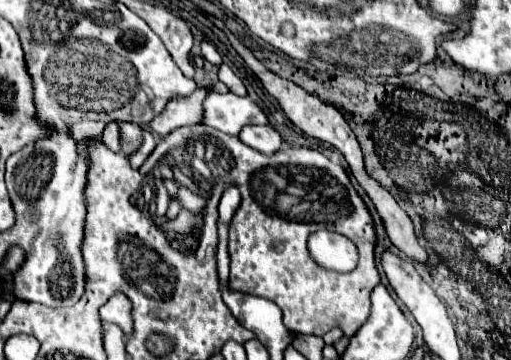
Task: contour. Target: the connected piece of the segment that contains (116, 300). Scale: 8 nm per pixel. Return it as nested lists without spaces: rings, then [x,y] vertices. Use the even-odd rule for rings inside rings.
[[[116,293],[110,298],[108,305],[102,307],[100,317],[102,317],[102,319],[108,319],[108,321],[112,321],[112,323],[116,323],[116,325],[120,325],[120,327],[126,331],[126,335],[128,335],[128,333],[132,331],[130,309],[132,309],[130,301],[126,301],[126,297],[124,297],[122,293]]]

